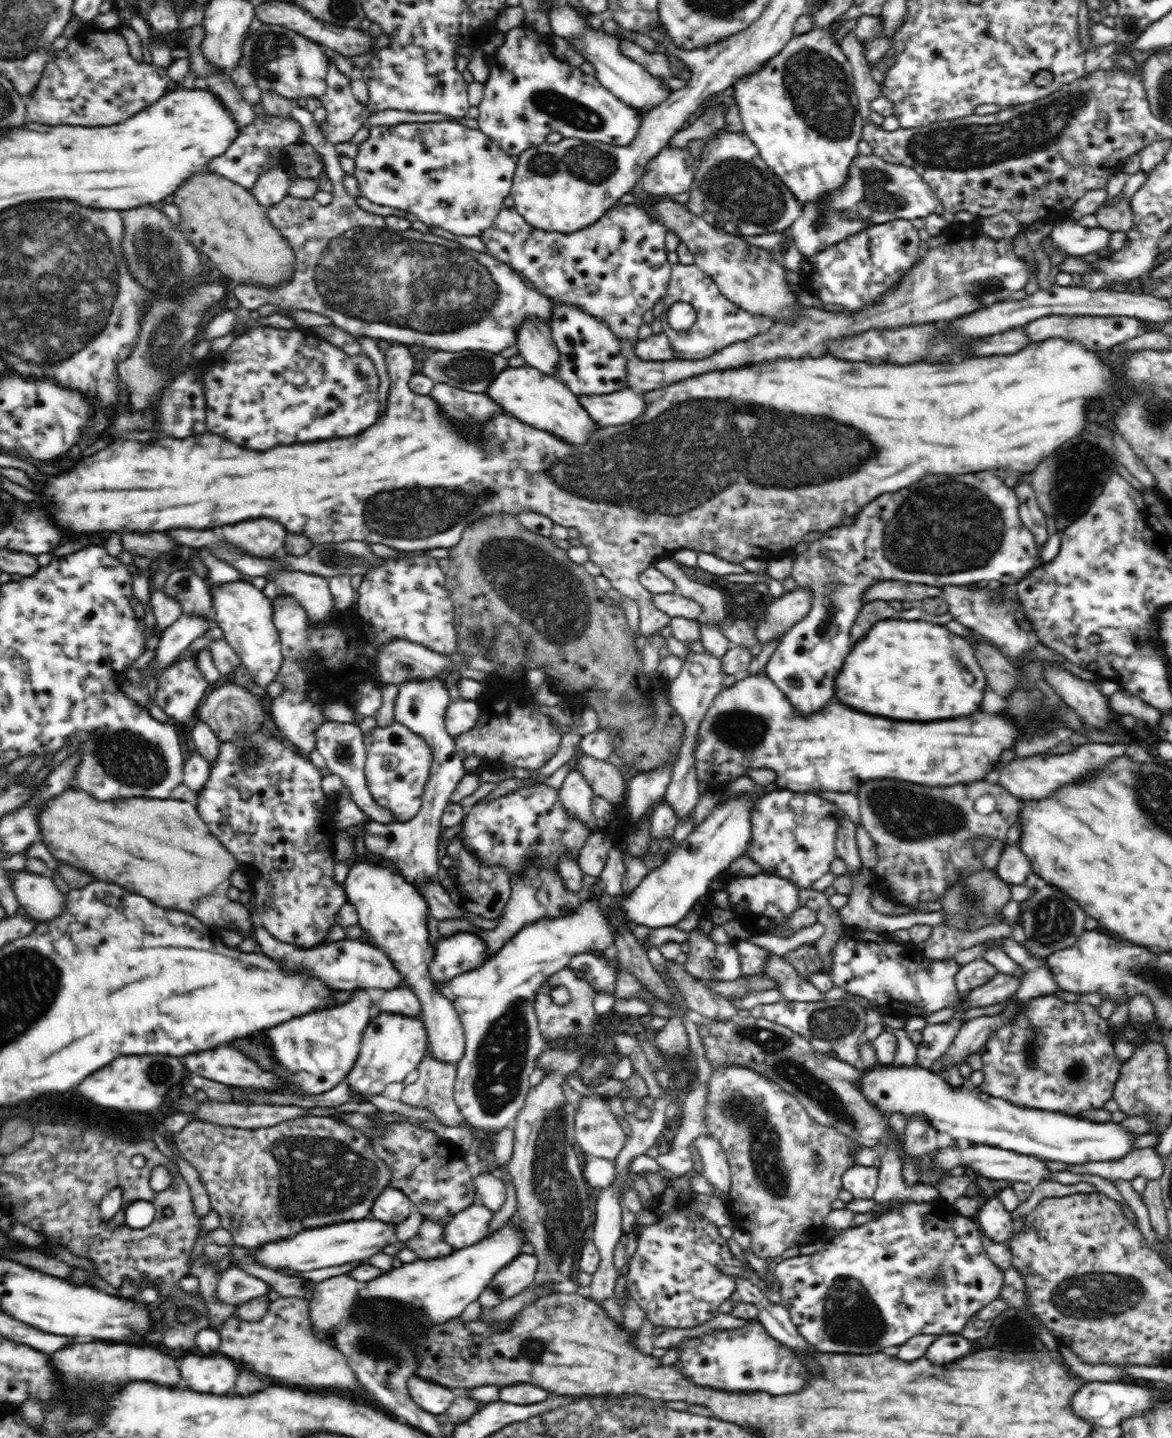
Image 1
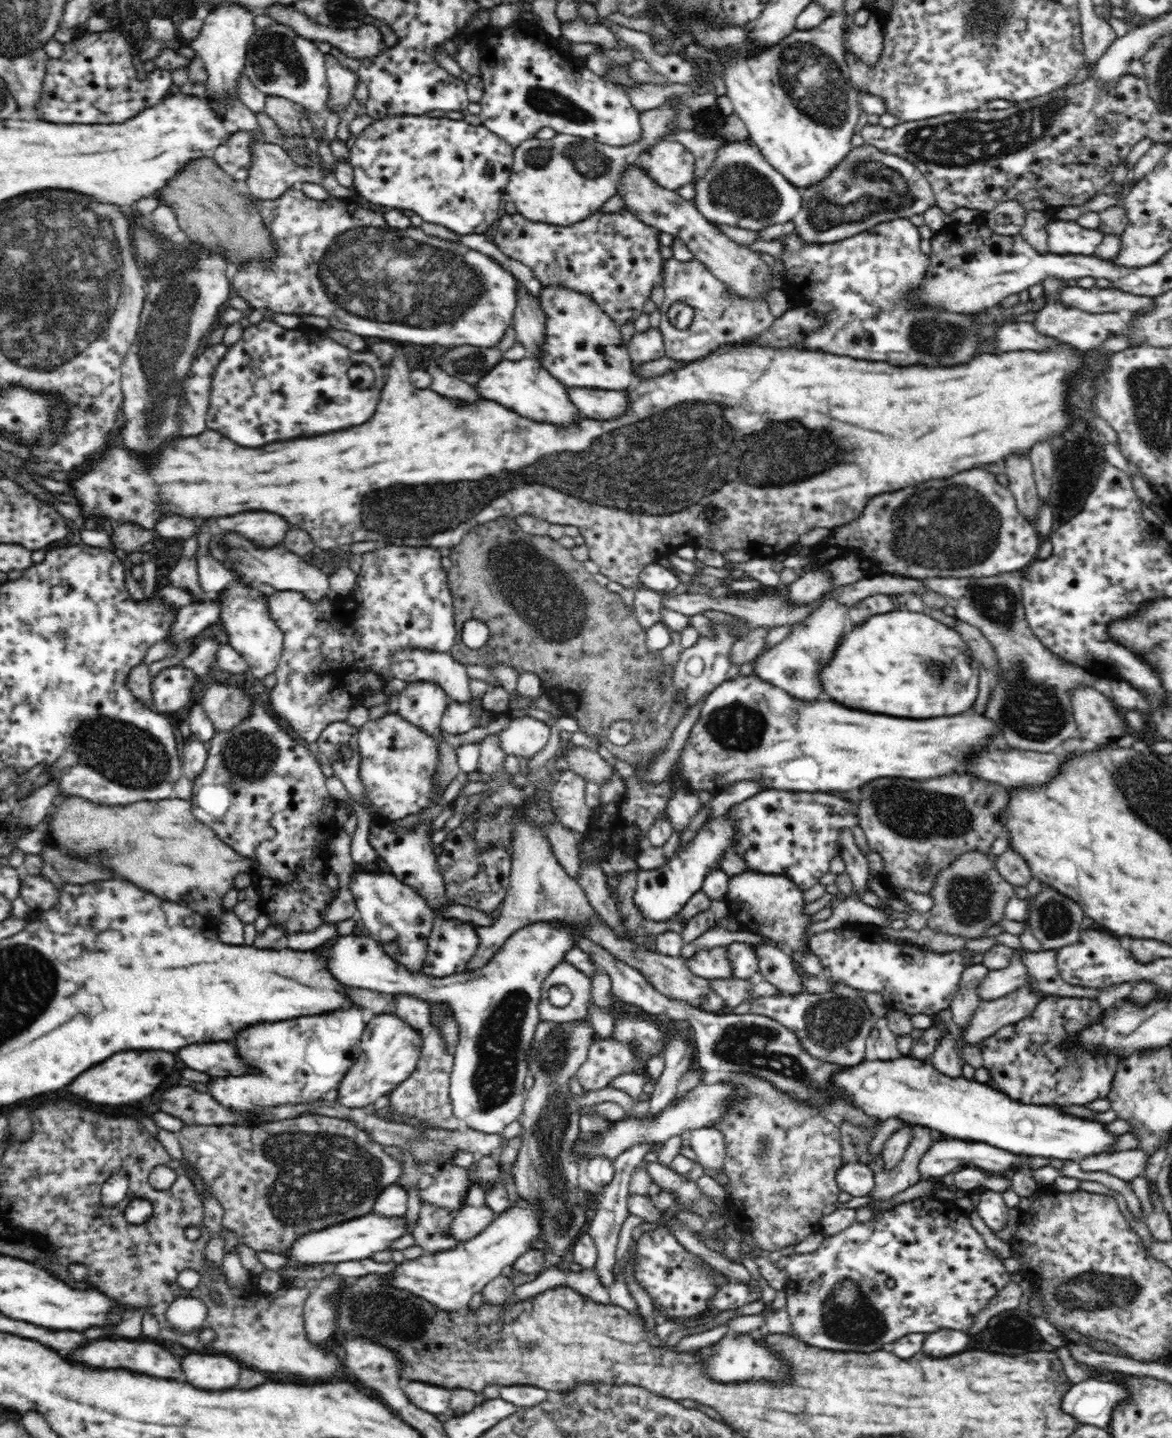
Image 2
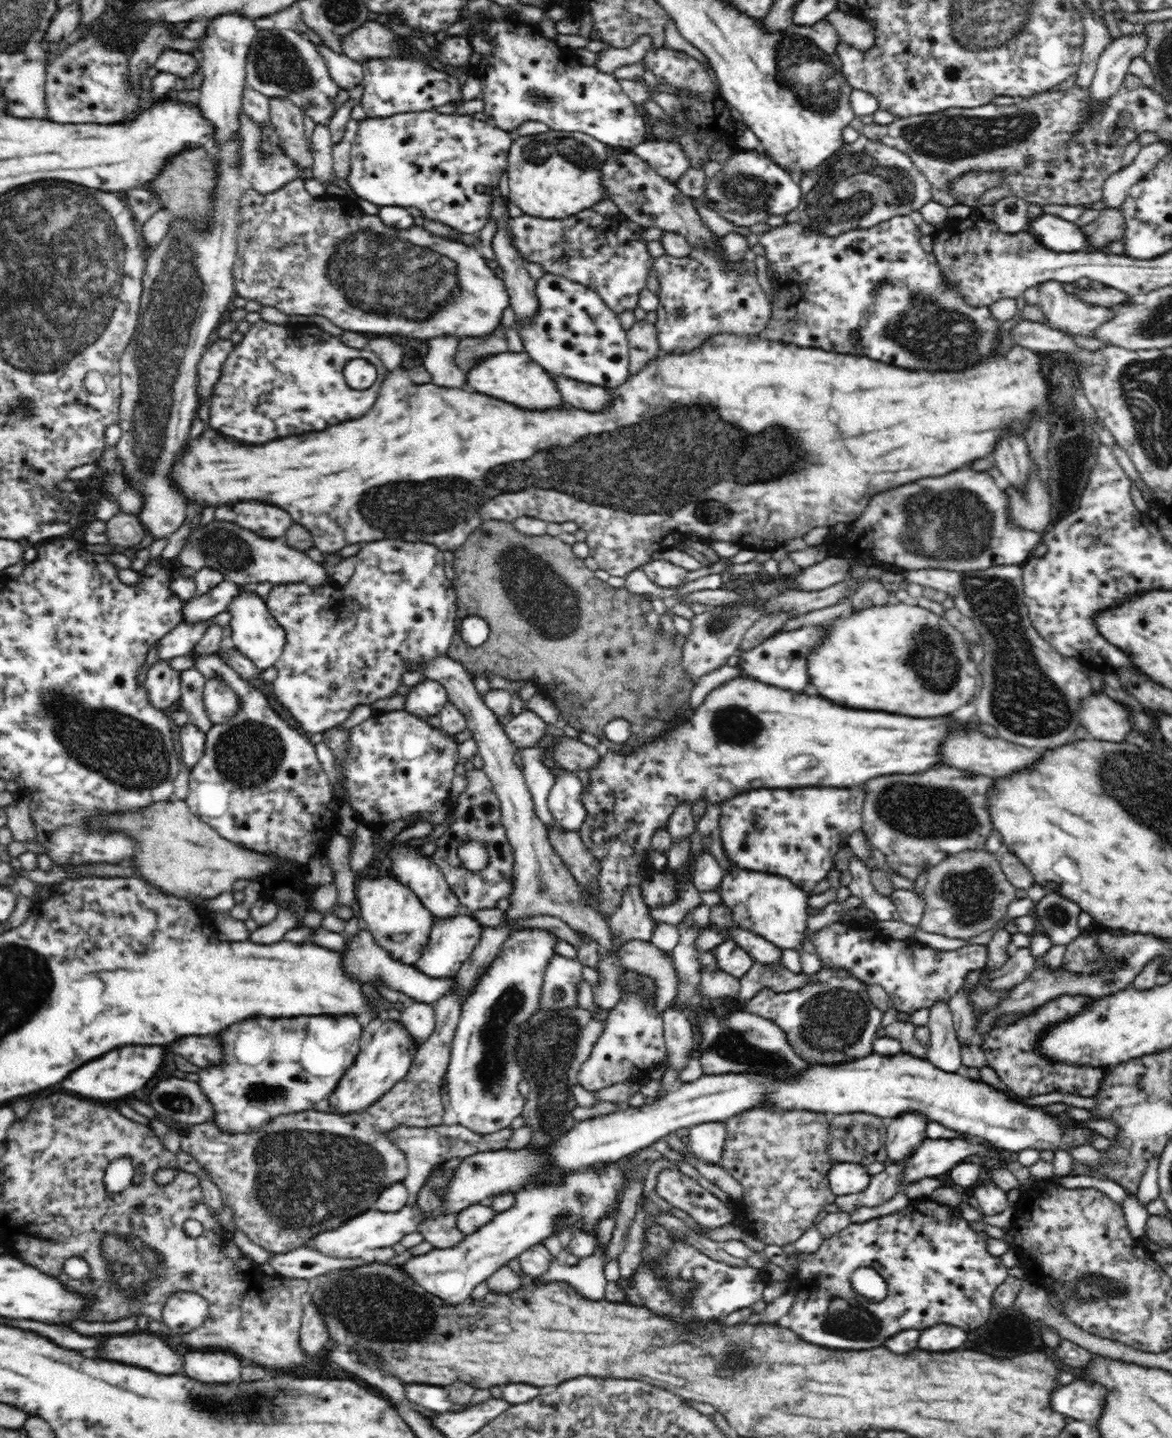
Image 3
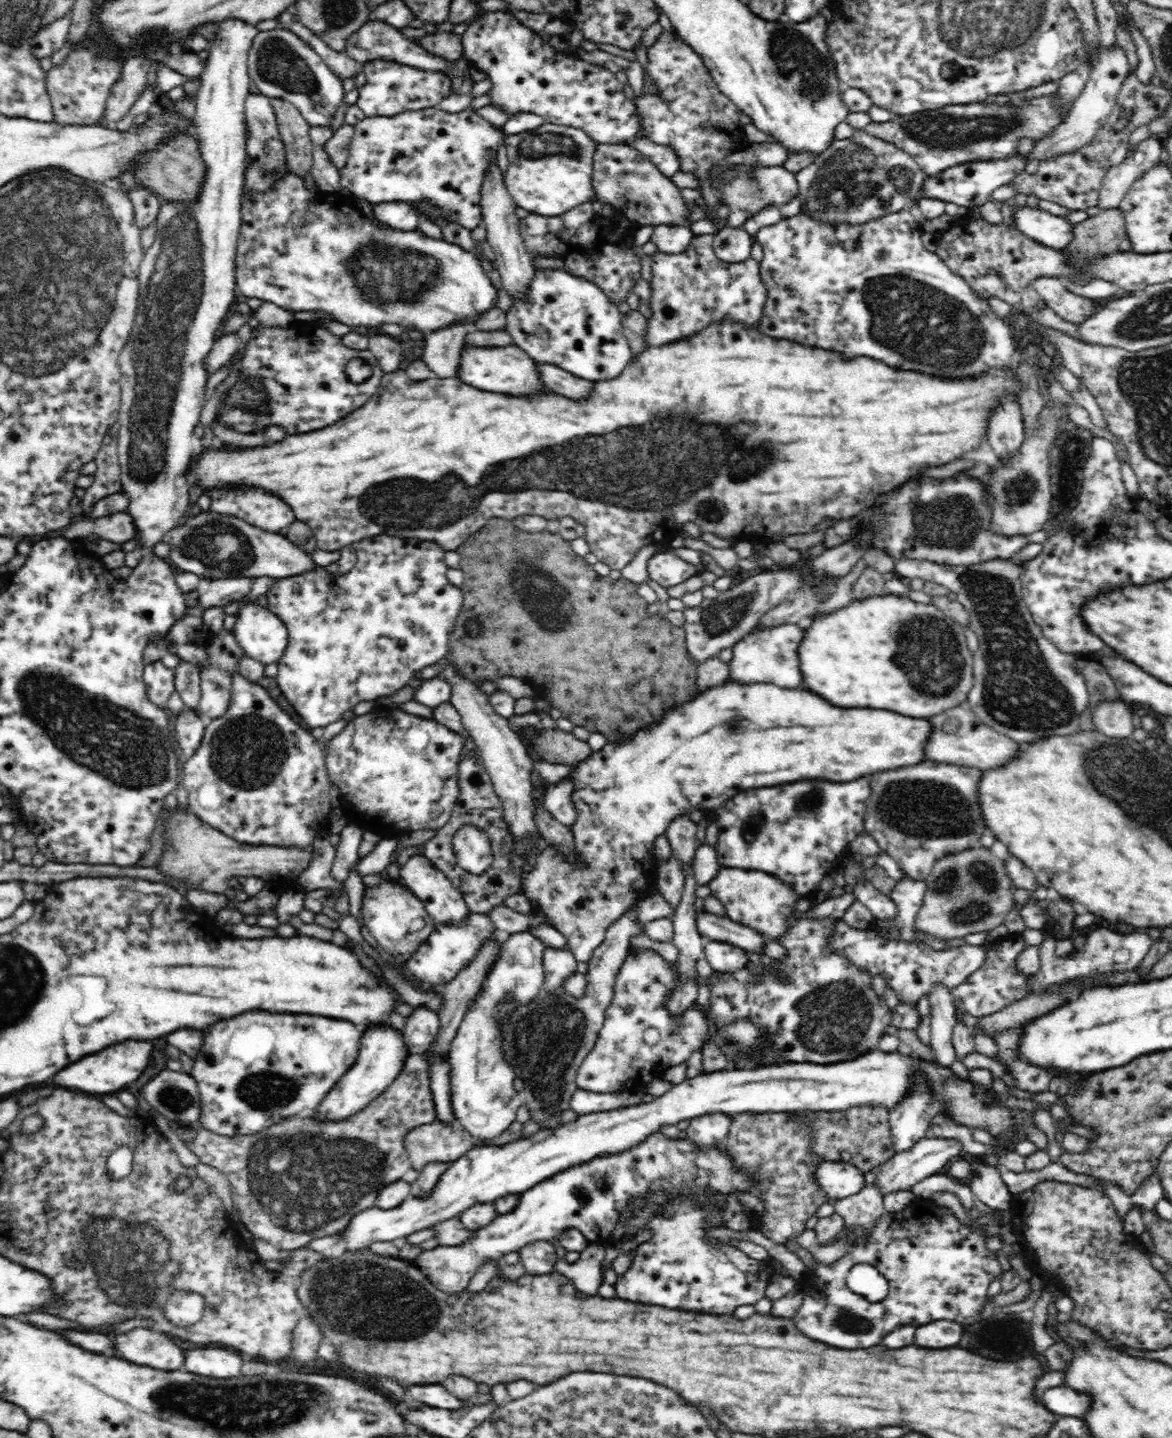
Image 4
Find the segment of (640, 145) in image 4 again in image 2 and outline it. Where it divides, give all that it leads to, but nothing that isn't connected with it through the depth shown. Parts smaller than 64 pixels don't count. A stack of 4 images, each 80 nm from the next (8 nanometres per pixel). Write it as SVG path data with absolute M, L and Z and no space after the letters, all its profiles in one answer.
M664 139L658 142L656 146L652 146L650 150L642 150L640 152L641 168L644 173L658 185L664 189L678 191L683 186L690 184L694 178L694 155L679 142Z

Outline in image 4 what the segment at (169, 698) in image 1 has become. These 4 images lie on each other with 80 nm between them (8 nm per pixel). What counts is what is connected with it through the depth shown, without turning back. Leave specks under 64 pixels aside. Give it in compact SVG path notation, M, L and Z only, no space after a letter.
M161 661L145 666L143 680L150 702L161 709L166 708L168 698L175 690L175 670L167 668Z

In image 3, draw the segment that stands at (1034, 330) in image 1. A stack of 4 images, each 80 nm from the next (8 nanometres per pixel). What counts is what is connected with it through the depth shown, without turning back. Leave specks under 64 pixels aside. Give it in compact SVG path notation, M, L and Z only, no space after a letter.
M1058 281L1038 284L1038 293L1045 325L1070 337L1076 334L1092 338L1100 324L1115 318L1112 309L1078 300L1067 285Z

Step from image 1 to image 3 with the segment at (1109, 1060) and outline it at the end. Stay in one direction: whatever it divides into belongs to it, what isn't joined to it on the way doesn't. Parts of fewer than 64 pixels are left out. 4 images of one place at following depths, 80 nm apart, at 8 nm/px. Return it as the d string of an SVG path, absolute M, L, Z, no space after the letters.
M1060 995L1058 998L1046 1001L1031 1015L1018 1019L1015 1023L1002 1026L994 1026L990 1032L983 1036L981 1048L985 1051L987 1066L993 1067L1000 1080L1006 1084L1008 1090L1012 1090L1020 1098L1032 1098L1032 1096L1044 1096L1052 1092L1066 1092L1074 1096L1090 1098L1098 1094L1104 1076L1109 1072L1108 1067L1094 1067L1088 1065L1059 1064L1042 1053L1038 1053L1036 1042L1052 1024L1070 1020L1078 1012L1082 1012L1092 997L1084 995Z

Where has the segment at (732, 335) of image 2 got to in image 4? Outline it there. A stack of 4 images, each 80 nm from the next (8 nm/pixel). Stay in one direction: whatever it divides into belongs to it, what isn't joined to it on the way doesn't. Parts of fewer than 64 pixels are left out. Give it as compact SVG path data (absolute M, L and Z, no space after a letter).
M694 236L689 248L680 254L656 252L651 256L652 317L644 334L649 346L684 340L704 330L710 322L741 322L758 328L768 292L760 278L759 262L751 257L737 263L720 260L713 250L713 236Z

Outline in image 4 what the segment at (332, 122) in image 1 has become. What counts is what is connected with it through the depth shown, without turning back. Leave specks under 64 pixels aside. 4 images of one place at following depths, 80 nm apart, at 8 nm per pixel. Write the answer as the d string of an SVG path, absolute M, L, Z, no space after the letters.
M298 20L289 25L288 31L292 31L298 37L305 40L320 56L329 69L341 80L356 77L363 69L363 63L350 58L343 51L333 51L322 39L318 38L309 28L306 28Z

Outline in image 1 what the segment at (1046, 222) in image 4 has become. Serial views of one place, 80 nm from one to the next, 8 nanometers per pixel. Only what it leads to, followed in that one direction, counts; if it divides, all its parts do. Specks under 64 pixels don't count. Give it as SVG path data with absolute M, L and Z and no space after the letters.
M1071 219L1054 223L1049 235L1054 250L1065 252L1070 257L1084 256L1108 247L1111 233L1103 228L1086 228Z

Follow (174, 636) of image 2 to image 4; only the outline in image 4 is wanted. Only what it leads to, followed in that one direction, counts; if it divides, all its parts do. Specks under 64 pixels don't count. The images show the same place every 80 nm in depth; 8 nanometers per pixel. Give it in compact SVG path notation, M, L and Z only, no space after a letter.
M201 578L198 588L200 610L226 607L234 600L242 600L252 590L252 578L221 578L211 581Z

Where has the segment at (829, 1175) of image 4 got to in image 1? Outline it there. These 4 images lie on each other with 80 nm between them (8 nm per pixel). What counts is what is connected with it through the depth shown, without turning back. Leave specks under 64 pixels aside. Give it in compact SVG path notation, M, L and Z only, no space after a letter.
M853 1165L846 1170L842 1186L854 1195L854 1199L873 1199L879 1180L879 1170L875 1167Z

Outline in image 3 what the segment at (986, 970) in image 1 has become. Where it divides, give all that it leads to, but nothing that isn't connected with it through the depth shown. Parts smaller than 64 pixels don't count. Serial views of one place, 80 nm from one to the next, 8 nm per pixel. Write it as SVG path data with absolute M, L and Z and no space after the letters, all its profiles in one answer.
M981 969L973 970L967 974L963 987L949 1000L955 1031L960 1046L975 1043L977 1035L974 1030L974 1007L970 1001L970 992L976 988L980 980Z

